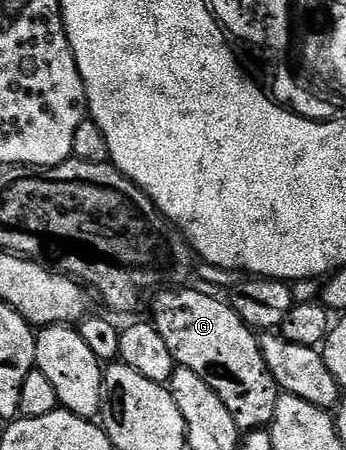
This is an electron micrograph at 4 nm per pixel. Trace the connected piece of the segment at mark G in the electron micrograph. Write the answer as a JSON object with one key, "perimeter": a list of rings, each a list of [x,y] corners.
{"perimeter":[[[169,287],[152,298],[154,301],[151,324],[159,331],[159,335],[163,335],[174,362],[188,371],[195,372],[199,378],[206,381],[215,391],[215,395],[226,405],[241,431],[264,430],[272,426],[279,390],[277,380],[270,375],[267,363],[263,359],[258,334],[243,323],[243,319],[234,311],[228,300],[221,298],[220,301],[209,293],[185,288],[189,287]]]}

